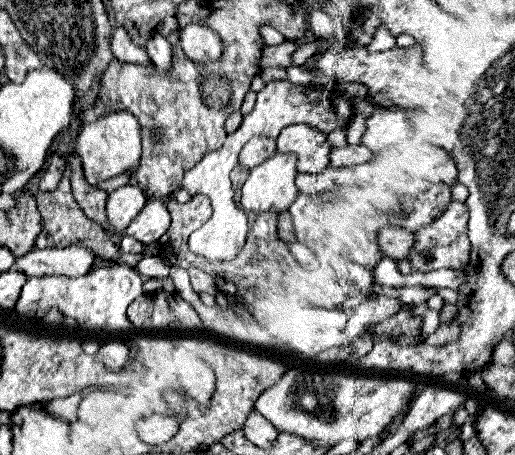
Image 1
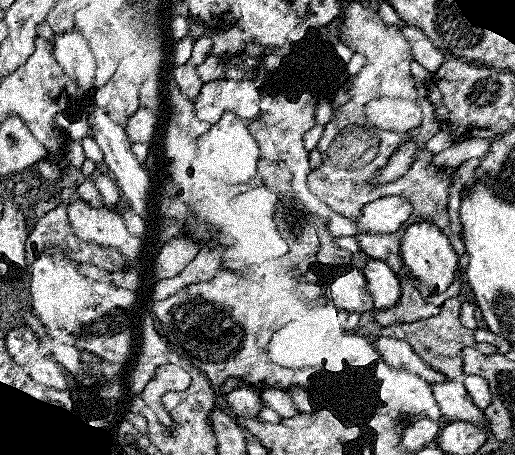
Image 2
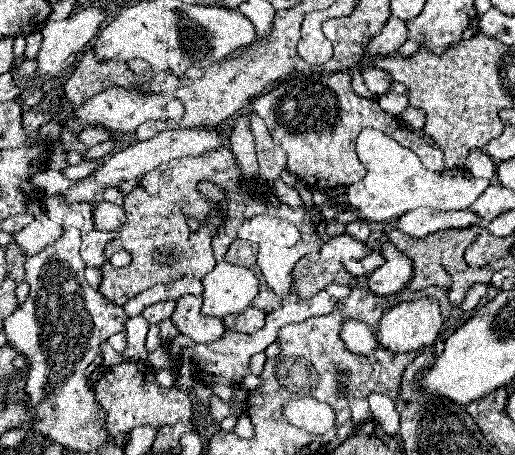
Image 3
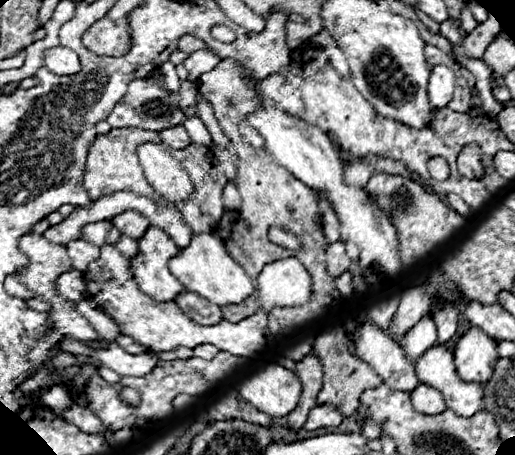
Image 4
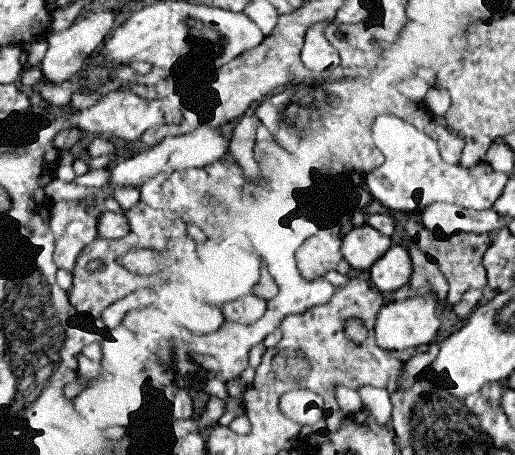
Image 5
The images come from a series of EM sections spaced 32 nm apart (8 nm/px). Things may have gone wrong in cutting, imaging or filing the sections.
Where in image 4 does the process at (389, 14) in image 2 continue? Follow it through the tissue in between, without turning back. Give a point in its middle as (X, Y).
(57, 398)

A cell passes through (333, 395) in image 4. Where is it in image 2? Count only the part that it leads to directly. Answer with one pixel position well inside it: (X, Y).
(437, 340)

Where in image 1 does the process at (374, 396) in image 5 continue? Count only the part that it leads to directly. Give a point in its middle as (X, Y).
(123, 49)

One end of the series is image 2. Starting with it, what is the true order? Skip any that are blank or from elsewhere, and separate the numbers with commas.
2, 3, 5, 1, 4

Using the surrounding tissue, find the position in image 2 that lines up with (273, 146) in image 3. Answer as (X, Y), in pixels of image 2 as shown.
(197, 283)

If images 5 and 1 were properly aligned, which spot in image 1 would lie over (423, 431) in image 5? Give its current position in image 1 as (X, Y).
(80, 22)

